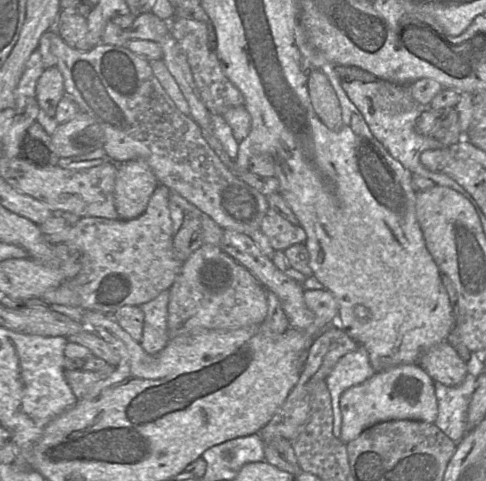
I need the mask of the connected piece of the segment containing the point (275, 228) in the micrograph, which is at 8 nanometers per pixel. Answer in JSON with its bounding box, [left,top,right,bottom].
[261,209,306,251]

